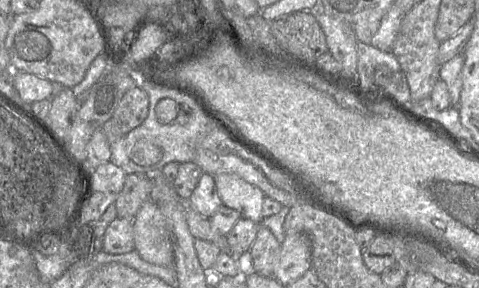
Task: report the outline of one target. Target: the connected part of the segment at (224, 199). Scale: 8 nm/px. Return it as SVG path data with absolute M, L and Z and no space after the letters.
M234 173L213 175L222 205L234 209L241 217L258 224L264 219L262 205L264 193Z

